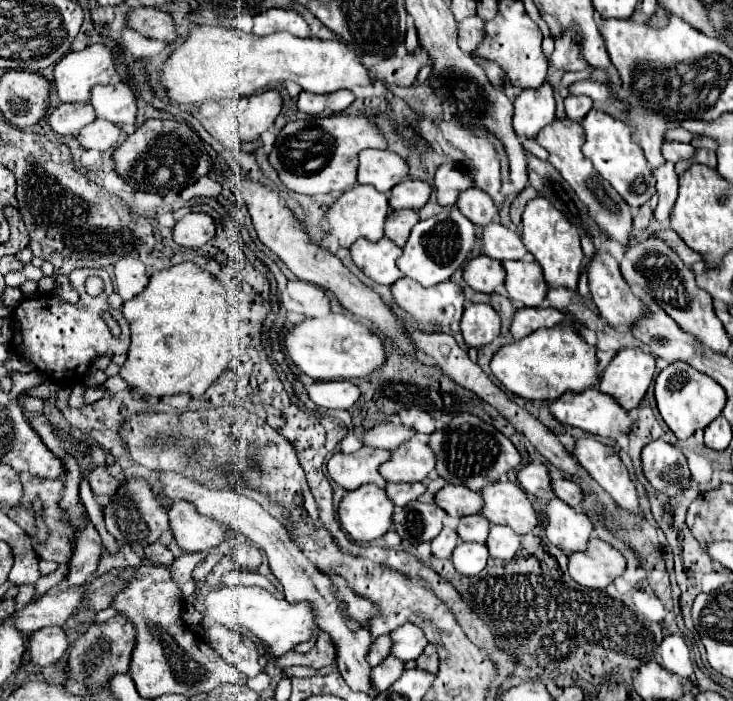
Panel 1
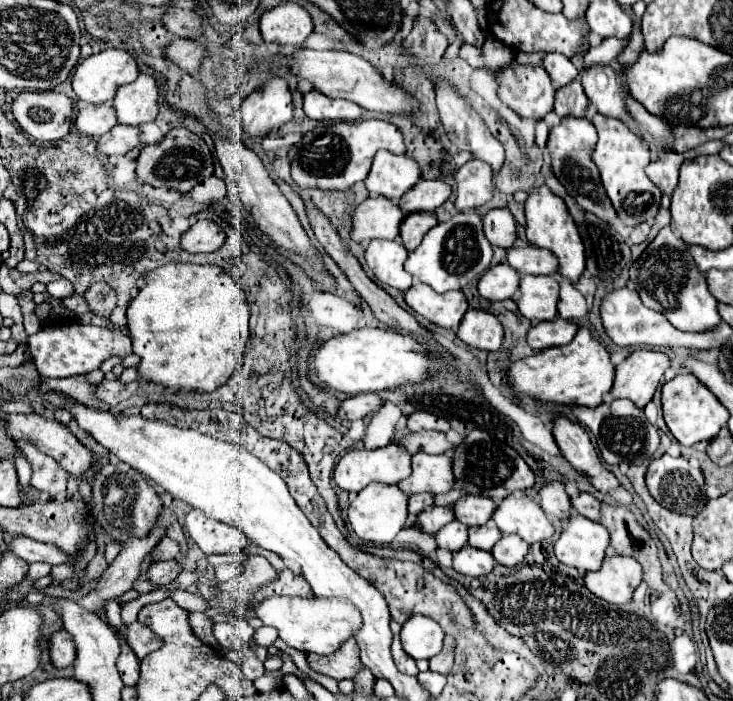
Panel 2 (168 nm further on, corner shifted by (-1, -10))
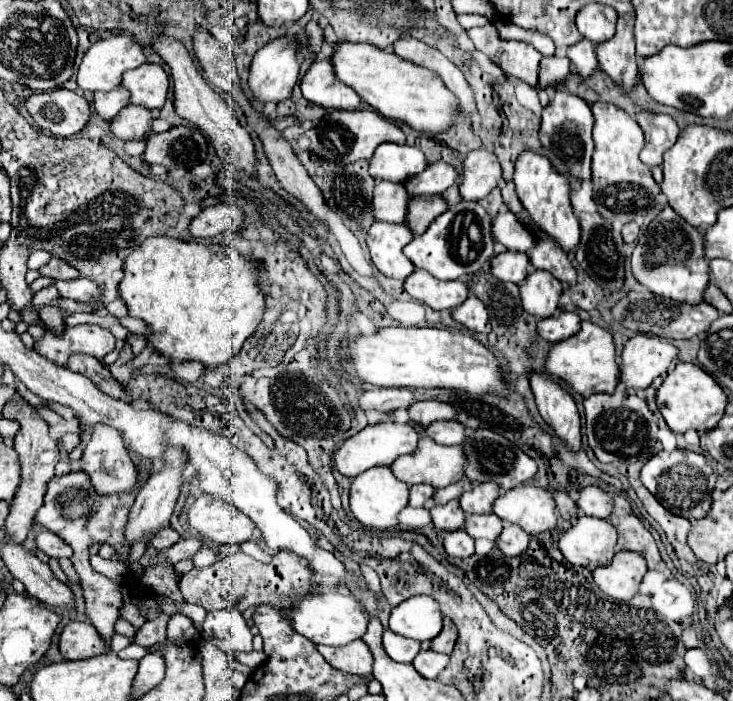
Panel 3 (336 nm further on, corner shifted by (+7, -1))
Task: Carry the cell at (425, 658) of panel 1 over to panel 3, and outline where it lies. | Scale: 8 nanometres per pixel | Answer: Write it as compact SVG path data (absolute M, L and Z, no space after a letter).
M445 618L443 620L443 630L439 632L437 638L431 640L431 650L439 652L439 654L451 654L453 646L455 646L455 640L457 640L457 628L449 618Z

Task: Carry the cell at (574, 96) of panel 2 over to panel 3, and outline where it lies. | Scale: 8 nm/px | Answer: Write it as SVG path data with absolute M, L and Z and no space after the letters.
M559 56L543 58L541 70L539 70L539 86L541 86L541 90L553 88L553 86L565 82L565 78L569 74L571 74L571 62L567 58L559 58Z

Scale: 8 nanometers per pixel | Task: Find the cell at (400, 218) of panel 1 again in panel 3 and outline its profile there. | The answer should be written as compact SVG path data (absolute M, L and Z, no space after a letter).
M417 196L409 200L405 224L411 226L413 234L423 234L429 224L447 210L447 204L441 196Z

